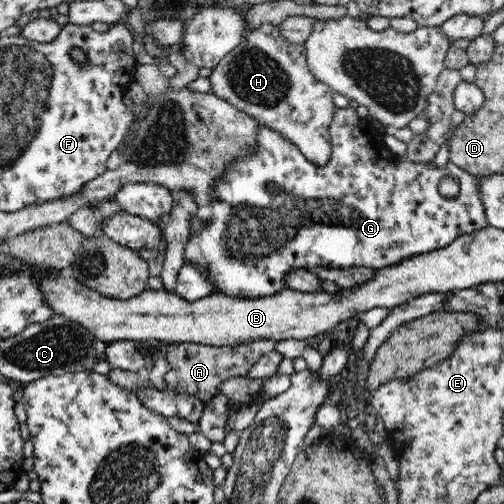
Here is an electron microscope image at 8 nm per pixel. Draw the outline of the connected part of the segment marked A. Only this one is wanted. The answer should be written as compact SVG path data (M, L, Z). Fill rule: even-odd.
M258 340L236 346L206 346L194 342L182 342L182 344L162 345L161 349L172 368L165 376L165 384L176 394L190 393L202 404L216 394L216 386L222 381L232 376L244 376L259 358L275 350L275 341Z

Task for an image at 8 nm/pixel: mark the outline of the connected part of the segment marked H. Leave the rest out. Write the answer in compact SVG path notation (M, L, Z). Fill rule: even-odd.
M261 24L211 70L211 93L254 117L261 125L281 134L300 149L314 166L330 162L330 122L334 118L334 89L320 82L308 68L304 44L289 41L281 26Z

